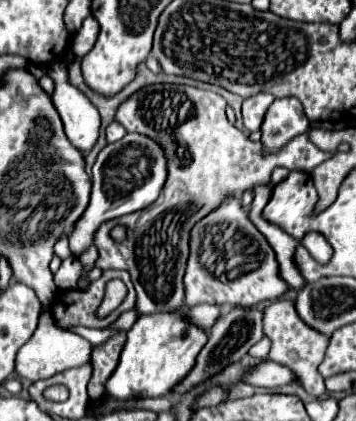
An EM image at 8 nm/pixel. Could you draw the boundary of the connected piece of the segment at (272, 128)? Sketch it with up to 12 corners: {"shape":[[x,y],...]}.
{"shape":[[275,99],[261,125],[267,151],[307,131],[299,99]]}

